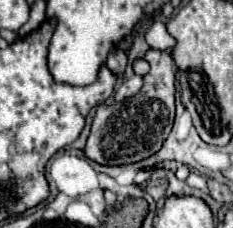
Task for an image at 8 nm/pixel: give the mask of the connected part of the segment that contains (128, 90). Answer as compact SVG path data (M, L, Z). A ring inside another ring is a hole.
M132 75L130 79L126 79L126 81L118 87L118 91L114 93L114 99L116 99L116 101L124 101L126 97L136 95L136 93L140 91L140 87L142 87L142 77L140 77L140 75Z

